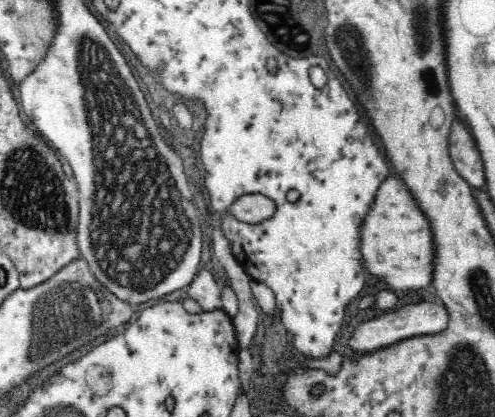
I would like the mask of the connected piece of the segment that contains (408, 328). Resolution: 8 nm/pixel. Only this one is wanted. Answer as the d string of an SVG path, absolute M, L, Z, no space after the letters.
M421 303L421 305L409 305L409 307L403 307L395 313L389 313L381 319L373 319L369 323L363 323L355 329L355 335L353 335L353 349L355 351L365 351L365 353L377 353L379 349L387 349L391 347L393 343L399 343L403 339L409 339L409 337L421 336L437 336L441 332L446 330L449 325L450 315L448 309L444 305L437 305L435 303Z

